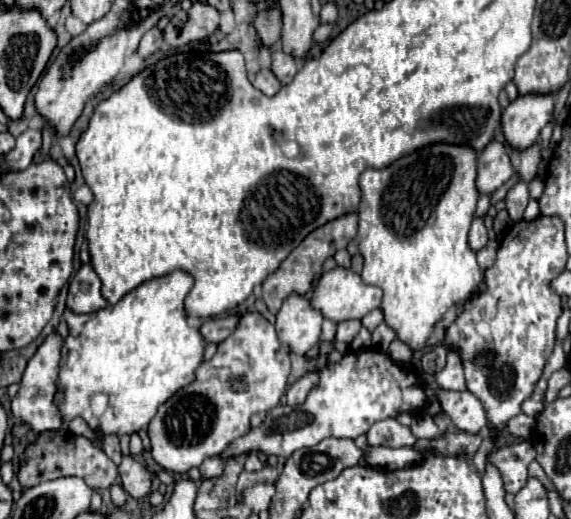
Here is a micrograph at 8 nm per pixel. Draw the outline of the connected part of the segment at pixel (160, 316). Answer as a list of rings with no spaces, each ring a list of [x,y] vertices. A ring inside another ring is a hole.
[[[173,271],[141,283],[119,303],[87,317],[66,308],[69,335],[61,347],[59,399],[55,401],[63,421],[83,417],[93,431],[133,435],[149,425],[159,405],[195,379],[207,343],[197,327],[187,325],[183,299],[191,287],[193,279],[185,271]],[[95,393],[109,397],[109,407],[99,419],[93,417],[89,405],[89,397]]]

